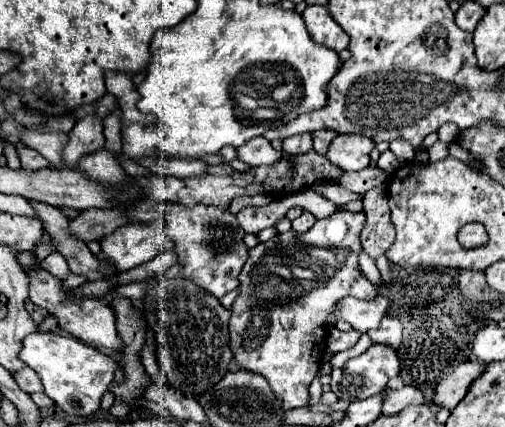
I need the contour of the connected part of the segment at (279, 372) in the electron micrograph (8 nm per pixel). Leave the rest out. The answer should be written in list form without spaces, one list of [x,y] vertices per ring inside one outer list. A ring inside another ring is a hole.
[[[341,209],[325,219],[315,221],[307,233],[279,233],[277,237],[249,249],[249,257],[239,275],[239,297],[231,307],[233,315],[229,319],[229,347],[233,351],[233,361],[237,361],[241,369],[253,371],[267,379],[275,397],[283,401],[283,409],[309,405],[309,385],[319,371],[323,353],[325,319],[335,309],[337,301],[349,295],[357,299],[371,299],[377,295],[373,283],[363,275],[357,263],[357,255],[361,251],[359,233],[363,225],[363,211],[351,213]]]

